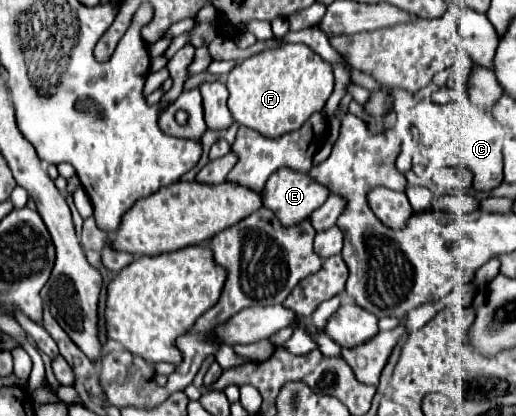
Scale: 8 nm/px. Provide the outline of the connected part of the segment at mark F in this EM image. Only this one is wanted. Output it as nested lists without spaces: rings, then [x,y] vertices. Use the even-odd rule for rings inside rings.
[[[283,44],[281,48],[265,50],[243,60],[229,72],[229,110],[235,122],[267,138],[277,138],[301,128],[313,112],[319,112],[331,96],[333,86],[335,78],[331,64],[321,60],[321,56],[305,44]]]

